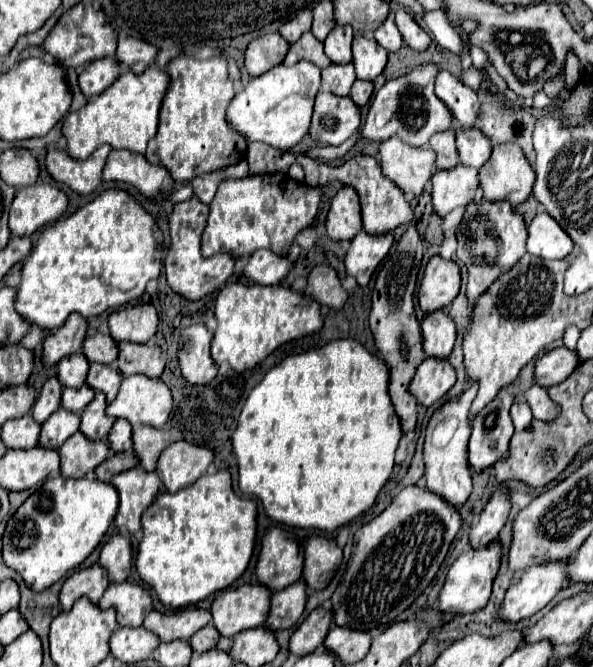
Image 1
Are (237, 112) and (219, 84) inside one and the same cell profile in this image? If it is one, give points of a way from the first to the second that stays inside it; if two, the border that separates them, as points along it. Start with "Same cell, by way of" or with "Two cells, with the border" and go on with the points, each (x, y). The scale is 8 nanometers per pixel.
Two cells, with the border (237, 89), (235, 97), (227, 108), (227, 122), (235, 130), (238, 130), (247, 139), (248, 143)

